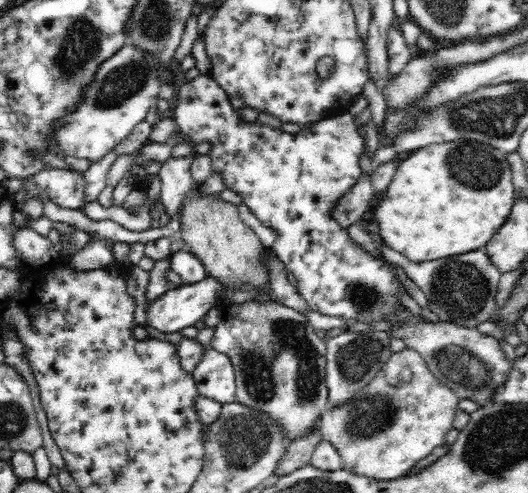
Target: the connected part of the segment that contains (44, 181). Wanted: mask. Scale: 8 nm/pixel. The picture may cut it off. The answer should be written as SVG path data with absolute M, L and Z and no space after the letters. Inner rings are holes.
M43 169L31 177L36 186L45 191L57 206L69 210L81 210L85 194L85 181L79 171L71 169Z

